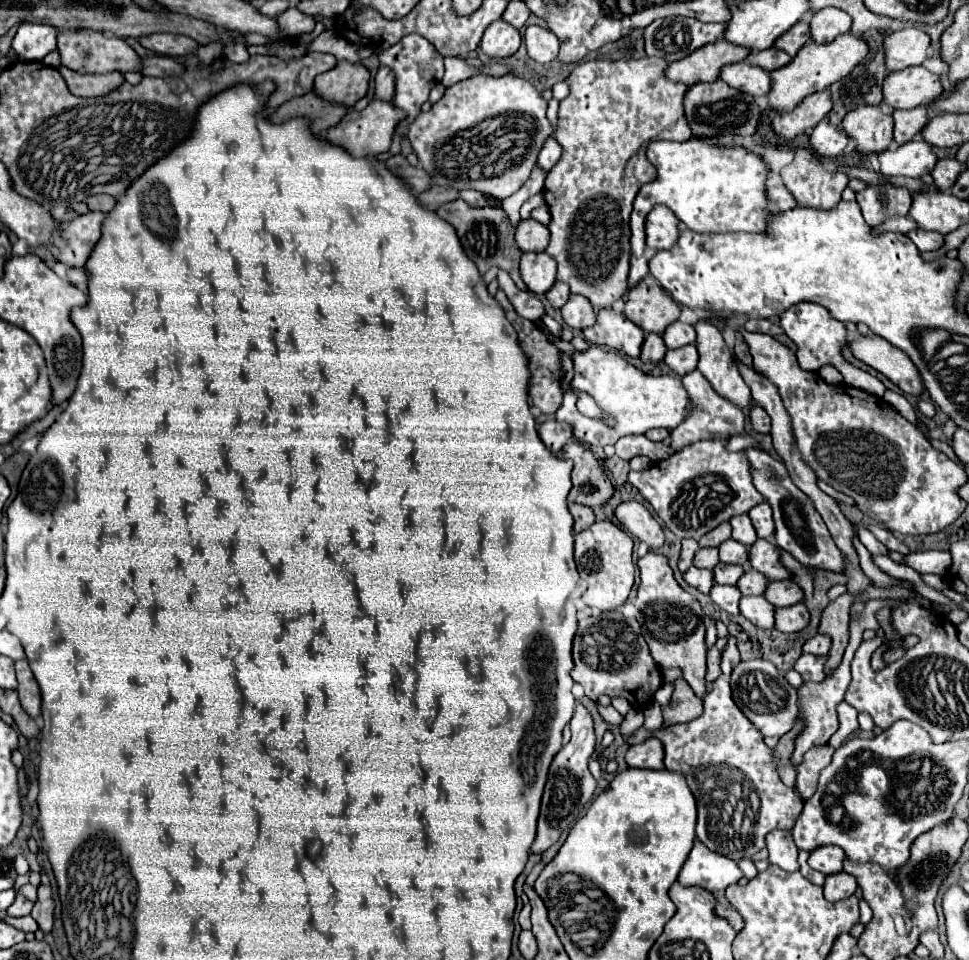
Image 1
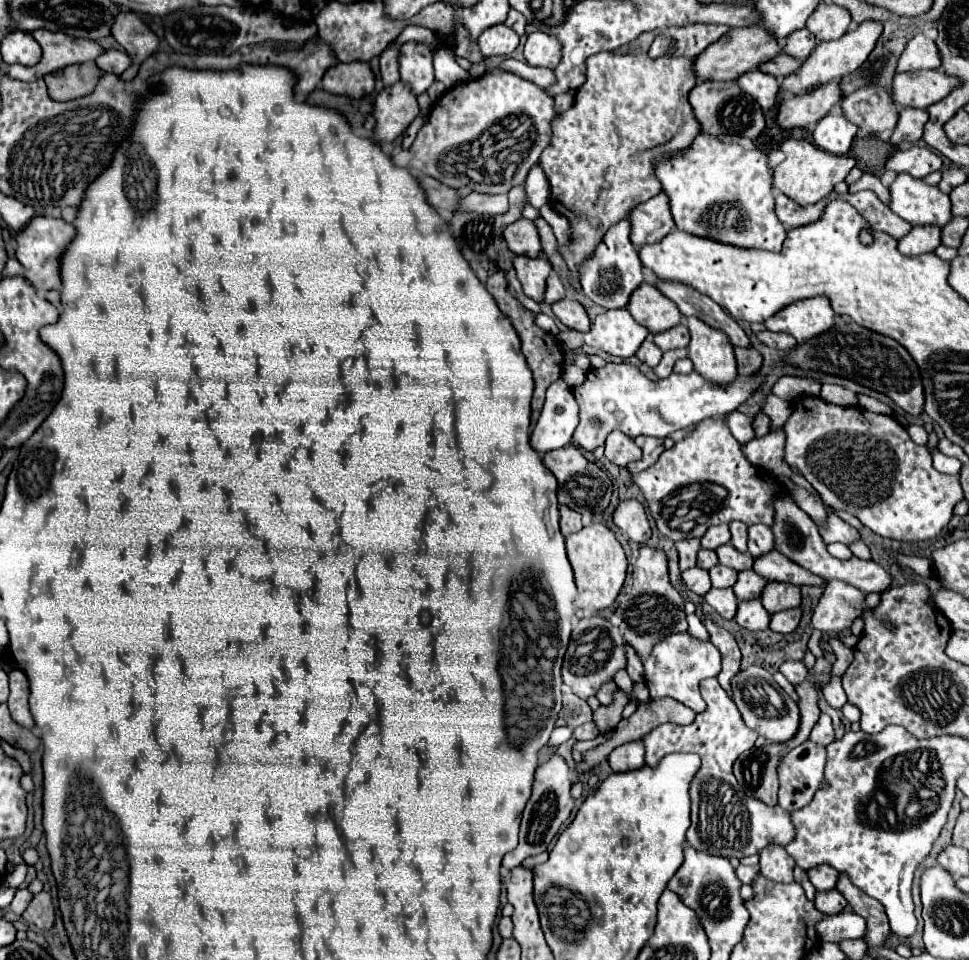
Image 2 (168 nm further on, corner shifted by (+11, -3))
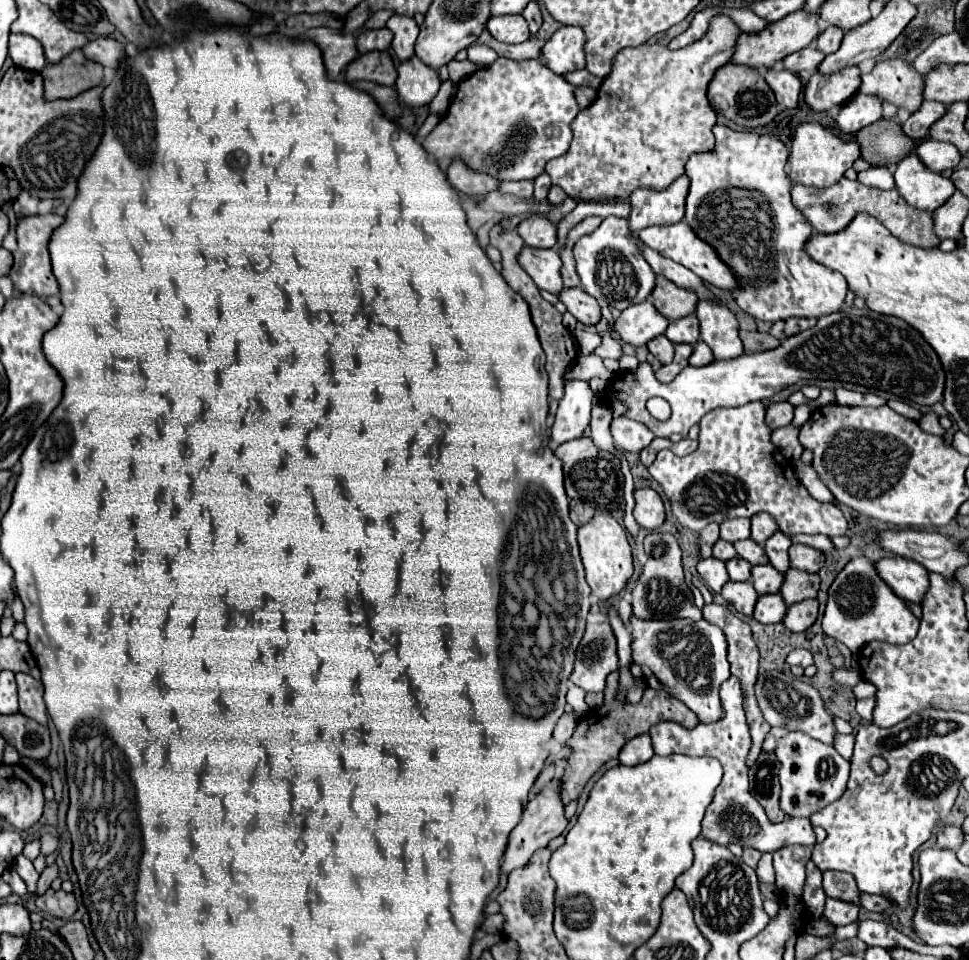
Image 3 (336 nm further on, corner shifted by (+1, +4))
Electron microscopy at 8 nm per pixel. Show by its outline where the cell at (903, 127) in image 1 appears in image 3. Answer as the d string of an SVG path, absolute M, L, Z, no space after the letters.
M922 101L920 109L910 115L910 119L902 125L904 133L912 139L926 139L930 127L946 113L946 107L936 101Z

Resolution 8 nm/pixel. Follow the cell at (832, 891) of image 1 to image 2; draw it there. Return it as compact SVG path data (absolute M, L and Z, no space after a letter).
M838 890L818 892L814 904L816 904L816 908L818 908L820 912L824 912L826 916L840 914L840 912L846 908L846 900L844 900L844 896L842 896Z

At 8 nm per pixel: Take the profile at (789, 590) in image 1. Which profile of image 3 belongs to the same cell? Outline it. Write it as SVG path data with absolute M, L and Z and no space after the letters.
M788 569L784 573L784 583L780 595L784 597L786 605L800 603L804 599L814 599L820 587L820 577L810 573L800 573L798 569Z

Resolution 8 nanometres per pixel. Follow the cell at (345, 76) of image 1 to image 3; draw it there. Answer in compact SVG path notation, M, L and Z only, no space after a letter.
M370 51L358 55L346 67L346 81L374 81L378 85L394 85L398 73L386 51Z

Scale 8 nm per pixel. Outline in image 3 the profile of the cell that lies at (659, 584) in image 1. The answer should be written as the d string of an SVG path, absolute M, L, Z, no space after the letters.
M648 533L644 539L644 551L648 563L644 573L638 577L636 587L632 589L634 617L638 619L702 619L702 611L694 605L694 595L684 581L684 569L680 561L680 547L674 535L670 533Z

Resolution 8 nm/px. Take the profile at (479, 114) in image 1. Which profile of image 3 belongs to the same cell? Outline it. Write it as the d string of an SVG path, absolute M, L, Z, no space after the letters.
M498 57L490 69L478 69L458 83L448 113L428 133L422 147L430 157L436 159L442 171L446 171L454 159L460 159L468 169L474 169L476 173L488 173L498 181L536 179L544 171L548 159L562 155L570 147L570 123L578 115L578 109L580 107L574 99L574 85L552 73L538 59L512 61Z

